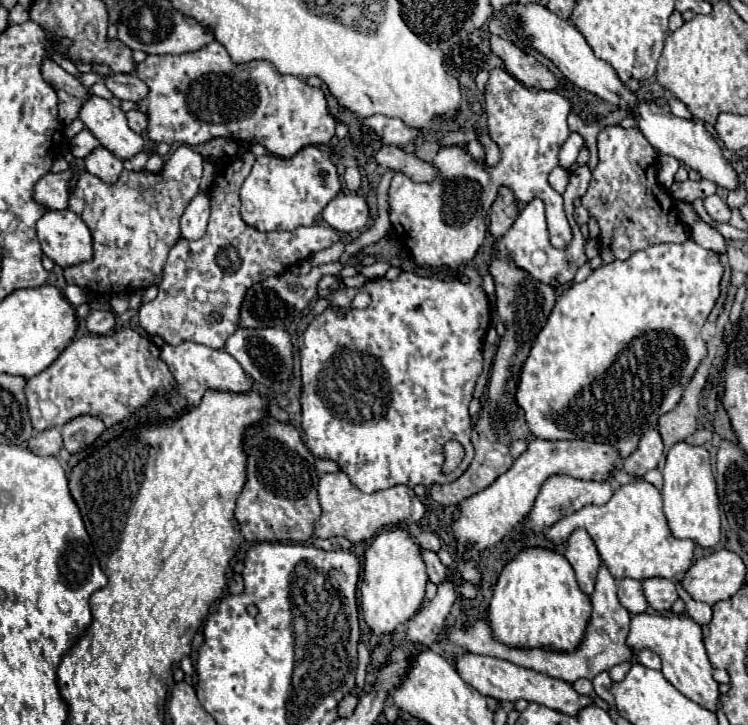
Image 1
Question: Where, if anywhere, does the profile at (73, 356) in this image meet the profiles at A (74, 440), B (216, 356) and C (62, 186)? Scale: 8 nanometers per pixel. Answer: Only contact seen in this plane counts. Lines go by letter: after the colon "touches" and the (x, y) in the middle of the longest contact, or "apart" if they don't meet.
A: touches (86, 414)
B: touches (168, 369)
C: apart

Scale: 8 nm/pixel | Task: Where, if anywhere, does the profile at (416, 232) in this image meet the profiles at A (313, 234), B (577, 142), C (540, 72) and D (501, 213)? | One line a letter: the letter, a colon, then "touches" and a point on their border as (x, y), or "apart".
A: apart
B: touches (561, 147)
C: touches (524, 84)
D: touches (495, 199)

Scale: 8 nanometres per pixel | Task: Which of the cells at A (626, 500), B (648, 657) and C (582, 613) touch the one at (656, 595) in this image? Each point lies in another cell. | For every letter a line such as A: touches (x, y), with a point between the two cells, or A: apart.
A: touches (659, 576)
B: apart
C: apart

